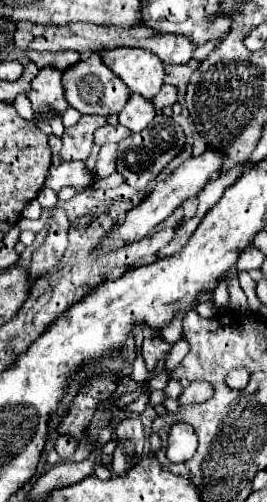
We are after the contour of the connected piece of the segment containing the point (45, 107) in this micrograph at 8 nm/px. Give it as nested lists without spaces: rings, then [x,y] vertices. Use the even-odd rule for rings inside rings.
[[[53,66],[41,68],[39,74],[31,82],[31,90],[27,92],[27,98],[31,100],[35,118],[39,122],[49,124],[55,136],[61,136],[65,130],[61,118],[63,118],[65,110],[69,108],[69,104],[65,100],[63,72],[59,72]]]

